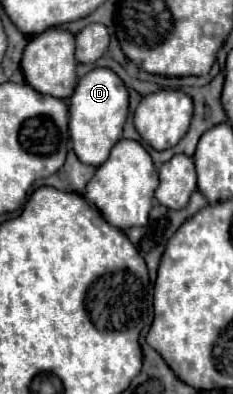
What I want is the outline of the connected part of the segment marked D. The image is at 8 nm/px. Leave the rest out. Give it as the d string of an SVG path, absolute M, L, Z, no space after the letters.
M97 67L91 69L85 77L81 77L69 103L69 135L77 159L81 163L99 167L109 157L111 147L121 139L127 113L129 113L127 87L111 69Z

